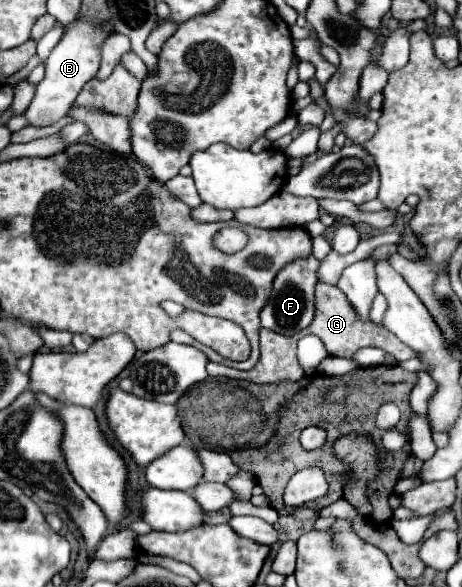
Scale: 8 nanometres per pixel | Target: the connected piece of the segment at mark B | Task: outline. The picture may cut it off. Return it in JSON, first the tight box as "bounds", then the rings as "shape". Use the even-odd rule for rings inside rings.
{"bounds":[24,20,110,128],"shape":[[[76,20],[76,24],[70,24],[70,30],[62,36],[58,46],[52,50],[50,58],[46,60],[46,76],[36,86],[36,96],[24,112],[28,126],[44,128],[44,126],[52,126],[54,122],[64,118],[68,114],[68,108],[76,100],[78,92],[82,90],[82,86],[88,80],[92,80],[92,76],[98,72],[100,44],[108,36],[110,28],[108,26],[104,30],[96,30],[96,28],[98,26],[92,20]]]}

